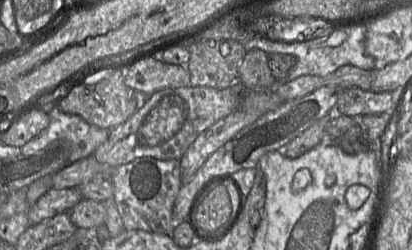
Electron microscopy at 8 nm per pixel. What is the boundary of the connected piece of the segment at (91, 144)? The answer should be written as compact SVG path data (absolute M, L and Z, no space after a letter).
M58 104L49 113L49 126L39 135L20 147L25 156L36 155L55 140L70 143L71 153L68 164L92 156L110 134L109 129L89 124L82 117L63 112Z

